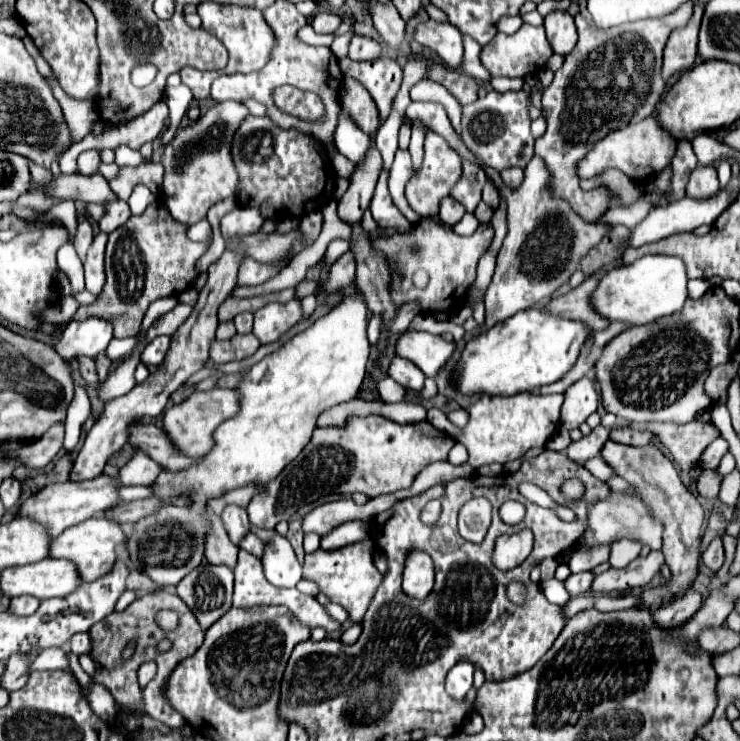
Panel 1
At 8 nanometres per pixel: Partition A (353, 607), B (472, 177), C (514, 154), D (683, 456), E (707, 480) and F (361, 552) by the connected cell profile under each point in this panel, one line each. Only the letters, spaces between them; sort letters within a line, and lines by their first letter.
A F
B
C
D
E

